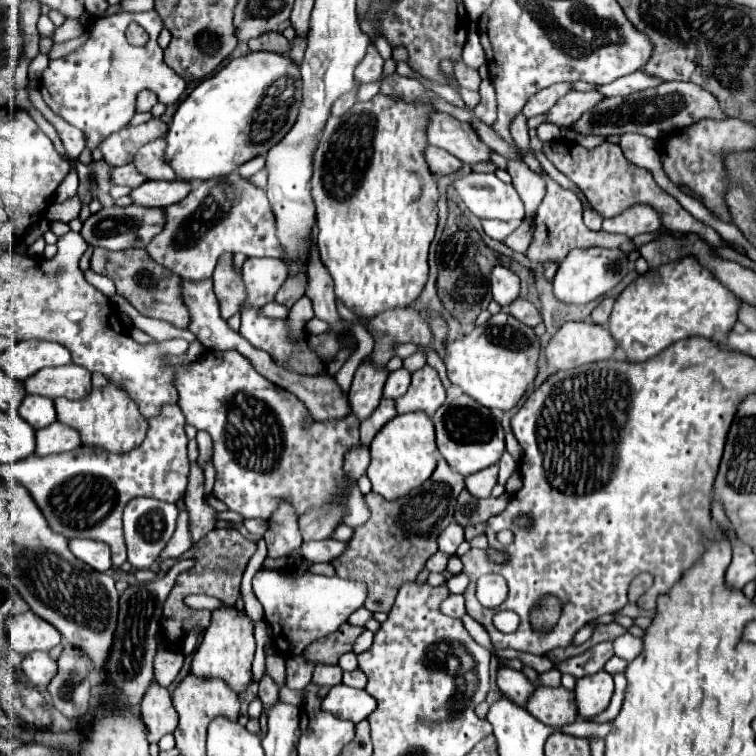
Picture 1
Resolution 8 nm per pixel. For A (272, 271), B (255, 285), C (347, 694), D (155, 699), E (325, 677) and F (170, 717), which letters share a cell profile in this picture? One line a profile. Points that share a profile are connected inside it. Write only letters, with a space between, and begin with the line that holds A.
A B
C
D F
E

